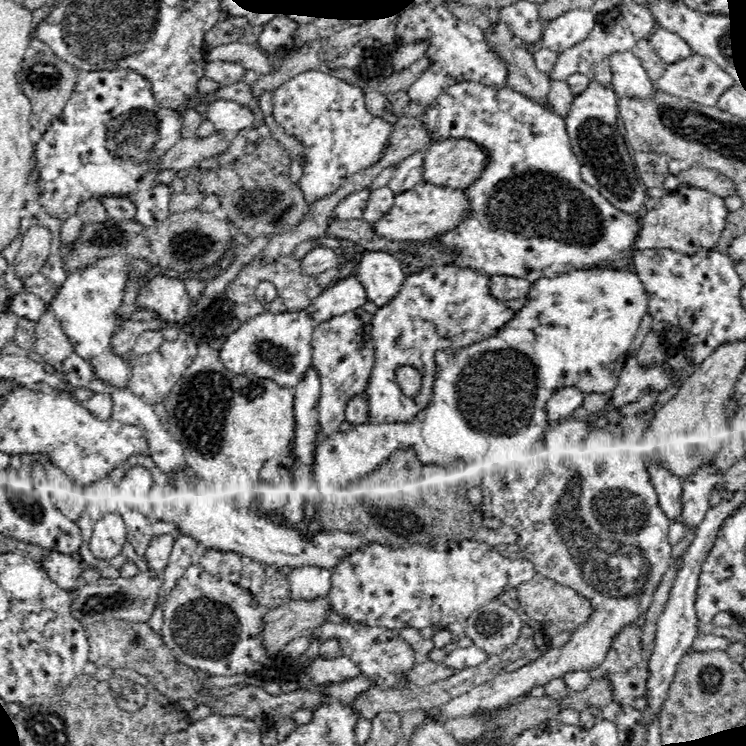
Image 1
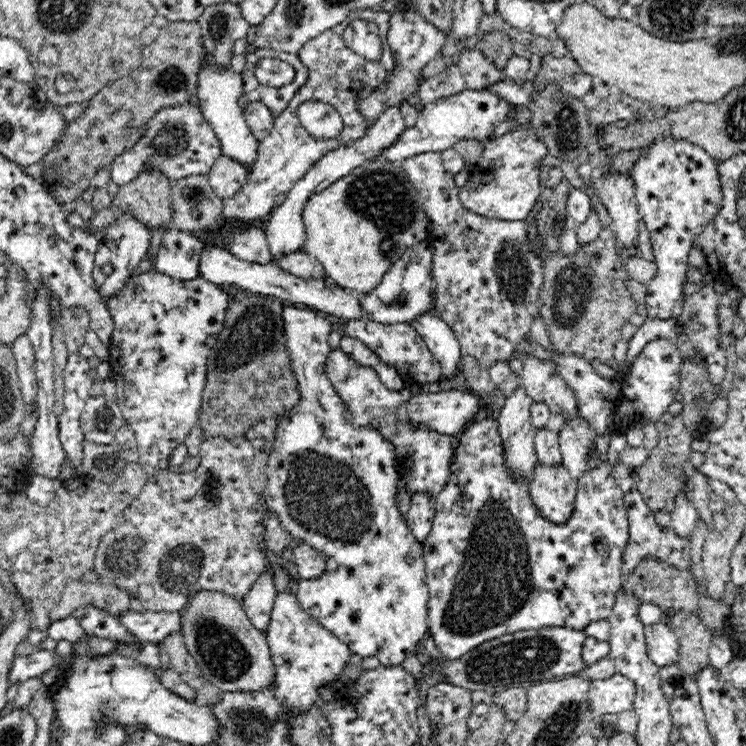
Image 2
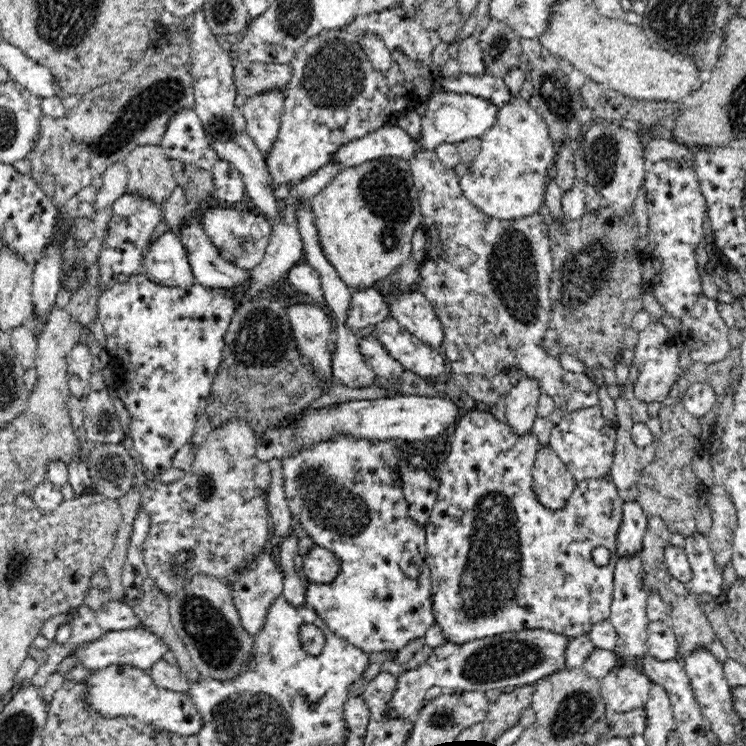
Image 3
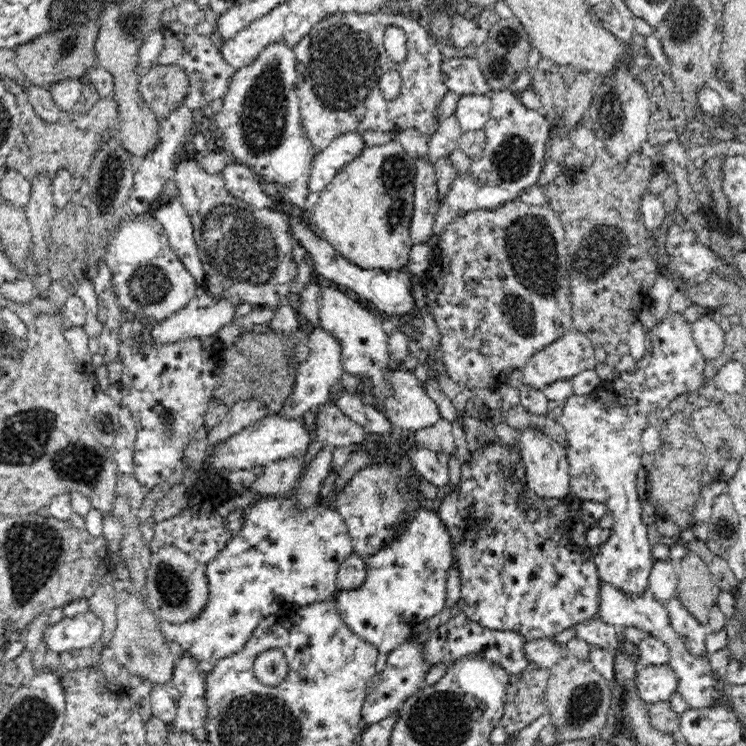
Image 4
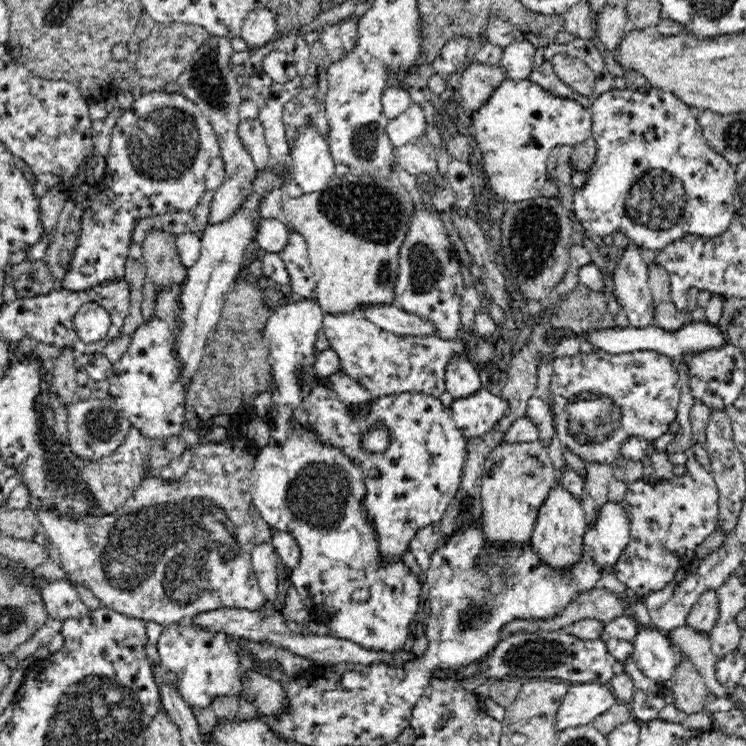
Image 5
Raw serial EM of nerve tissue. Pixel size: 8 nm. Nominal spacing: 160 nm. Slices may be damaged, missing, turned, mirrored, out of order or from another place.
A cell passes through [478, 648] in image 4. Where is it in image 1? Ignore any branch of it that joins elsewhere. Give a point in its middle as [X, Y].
[591, 121]

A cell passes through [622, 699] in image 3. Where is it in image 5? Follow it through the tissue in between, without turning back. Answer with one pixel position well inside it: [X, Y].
[583, 703]

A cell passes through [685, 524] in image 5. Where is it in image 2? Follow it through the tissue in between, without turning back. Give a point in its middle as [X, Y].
[646, 539]

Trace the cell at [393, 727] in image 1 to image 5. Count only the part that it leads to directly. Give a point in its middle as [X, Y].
[32, 280]

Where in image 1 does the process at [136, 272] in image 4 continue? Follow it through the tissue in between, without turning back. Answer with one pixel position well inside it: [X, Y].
[305, 582]

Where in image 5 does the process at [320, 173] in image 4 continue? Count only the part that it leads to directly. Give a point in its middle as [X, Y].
[518, 127]

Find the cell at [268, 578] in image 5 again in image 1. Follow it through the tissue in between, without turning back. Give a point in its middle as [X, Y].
[559, 434]

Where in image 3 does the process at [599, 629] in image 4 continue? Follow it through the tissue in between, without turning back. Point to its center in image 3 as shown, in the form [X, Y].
[671, 675]

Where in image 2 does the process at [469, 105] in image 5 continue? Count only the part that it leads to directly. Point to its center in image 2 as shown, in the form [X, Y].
[478, 73]

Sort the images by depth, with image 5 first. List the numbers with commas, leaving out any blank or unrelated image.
5, 1, 2, 3, 4

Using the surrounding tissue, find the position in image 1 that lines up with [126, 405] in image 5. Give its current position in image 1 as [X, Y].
[469, 605]

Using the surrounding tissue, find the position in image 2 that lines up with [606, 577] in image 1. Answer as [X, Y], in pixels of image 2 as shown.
[121, 544]

